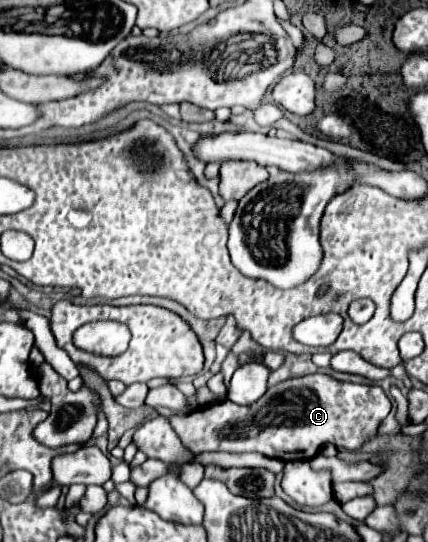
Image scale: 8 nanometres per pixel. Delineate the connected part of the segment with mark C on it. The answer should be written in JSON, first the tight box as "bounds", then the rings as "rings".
{"bounds":[170,375,390,462],"rings":[[[330,375],[303,376],[284,380],[272,388],[254,404],[238,406],[230,400],[200,406],[198,410],[186,416],[170,416],[170,424],[180,436],[182,444],[194,452],[260,452],[282,462],[312,460],[324,444],[334,444],[340,450],[360,450],[370,438],[378,436],[378,428],[382,420],[390,412],[390,398],[384,394],[380,386],[366,386],[366,384],[352,384],[352,382],[338,382]]]}

